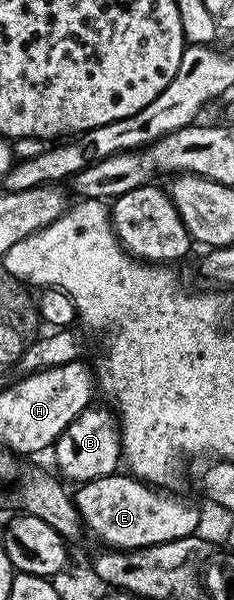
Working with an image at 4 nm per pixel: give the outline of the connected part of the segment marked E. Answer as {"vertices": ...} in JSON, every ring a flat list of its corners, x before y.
{"vertices":[[114,473,92,479,90,483,80,484,75,491,75,504,82,517,84,530,105,543,101,545,118,551,135,551,139,547,170,543,198,534,201,515,187,500,168,495,165,492,168,490,158,490,156,486,143,483,140,479,120,479,119,476]]}

